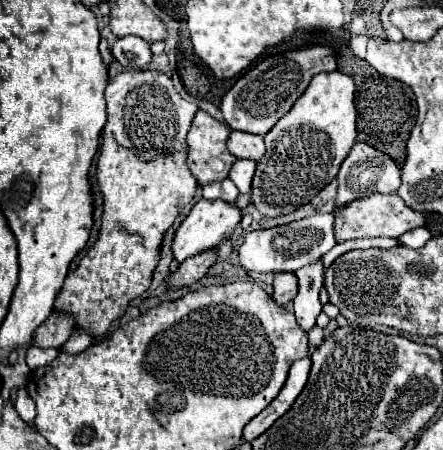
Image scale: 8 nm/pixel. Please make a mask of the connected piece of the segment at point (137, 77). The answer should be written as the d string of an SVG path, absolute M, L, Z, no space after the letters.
M124 70L108 80L106 86L108 122L102 132L102 148L96 164L96 178L104 198L104 216L98 240L80 260L78 268L66 276L54 308L70 312L76 326L90 330L96 338L108 332L112 320L120 318L132 298L148 290L152 272L160 260L160 244L164 232L172 226L176 216L194 198L196 178L188 170L188 144L186 134L198 106L184 100L172 86L172 80L158 70Z

